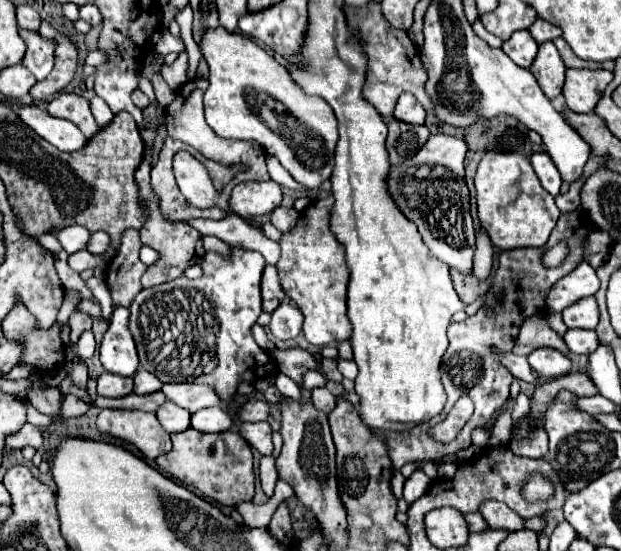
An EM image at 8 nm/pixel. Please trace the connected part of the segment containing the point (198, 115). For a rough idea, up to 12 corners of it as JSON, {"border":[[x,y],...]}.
{"border":[[190,79],[164,111],[168,135],[226,167],[224,187],[262,181],[260,145],[218,137],[204,119],[206,79]]}

